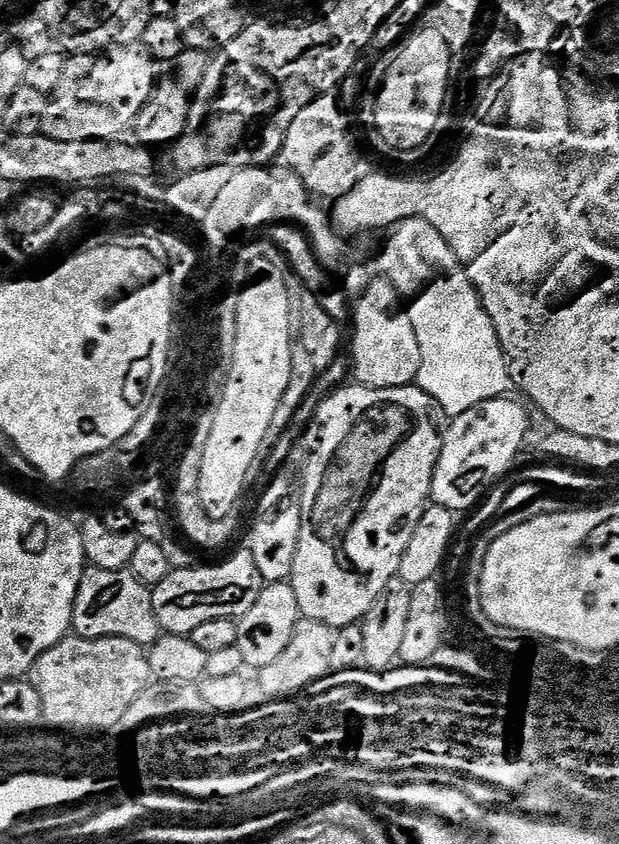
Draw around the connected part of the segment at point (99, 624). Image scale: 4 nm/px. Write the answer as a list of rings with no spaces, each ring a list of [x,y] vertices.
[[[91,566],[85,567],[82,582],[78,586],[78,594],[74,598],[71,631],[87,640],[126,638],[141,646],[151,646],[162,634],[160,623],[154,614],[152,589],[138,582],[138,578],[134,578],[127,570],[119,572],[118,570],[98,570]]]

